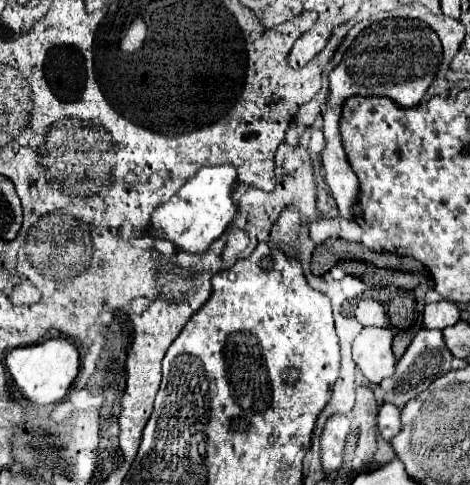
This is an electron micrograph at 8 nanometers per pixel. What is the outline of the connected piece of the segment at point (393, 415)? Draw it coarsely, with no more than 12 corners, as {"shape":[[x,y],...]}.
{"shape":[[384,403],[378,433],[390,441],[400,433],[400,409]]}

